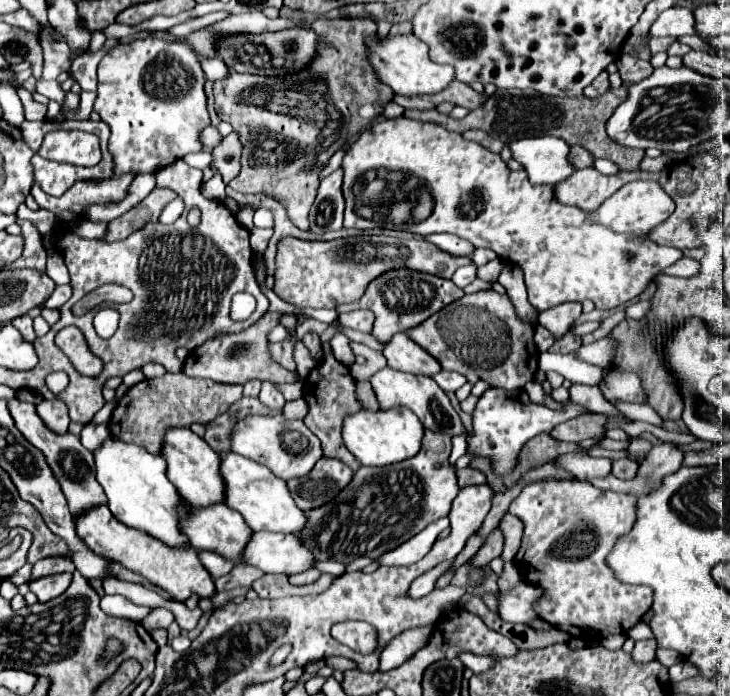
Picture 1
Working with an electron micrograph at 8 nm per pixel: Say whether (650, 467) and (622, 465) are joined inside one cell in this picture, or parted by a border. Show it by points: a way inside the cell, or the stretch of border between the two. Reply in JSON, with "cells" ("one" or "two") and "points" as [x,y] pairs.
{"cells":"two","points":[[612,474],[613,476],[616,476],[620,479],[633,479],[637,475],[640,463]]}

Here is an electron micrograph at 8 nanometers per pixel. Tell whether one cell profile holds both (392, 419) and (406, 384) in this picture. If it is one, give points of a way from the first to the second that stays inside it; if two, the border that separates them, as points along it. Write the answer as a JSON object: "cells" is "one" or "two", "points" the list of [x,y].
{"cells":"two","points":[[380,409],[387,411],[398,407],[409,408],[409,410],[412,410],[419,417],[421,424],[426,429]]}

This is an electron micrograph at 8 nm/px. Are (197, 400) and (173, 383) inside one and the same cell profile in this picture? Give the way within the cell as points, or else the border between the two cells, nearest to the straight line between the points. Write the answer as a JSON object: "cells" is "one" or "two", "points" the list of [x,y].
{"cells":"one","points":[[187,388]]}

